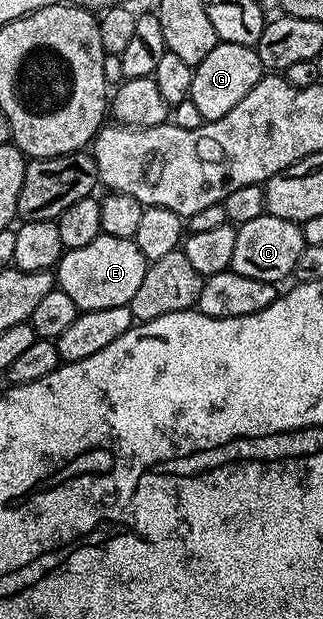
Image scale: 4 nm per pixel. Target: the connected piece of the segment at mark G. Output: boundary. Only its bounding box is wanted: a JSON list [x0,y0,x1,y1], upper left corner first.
[189,41,265,122]

